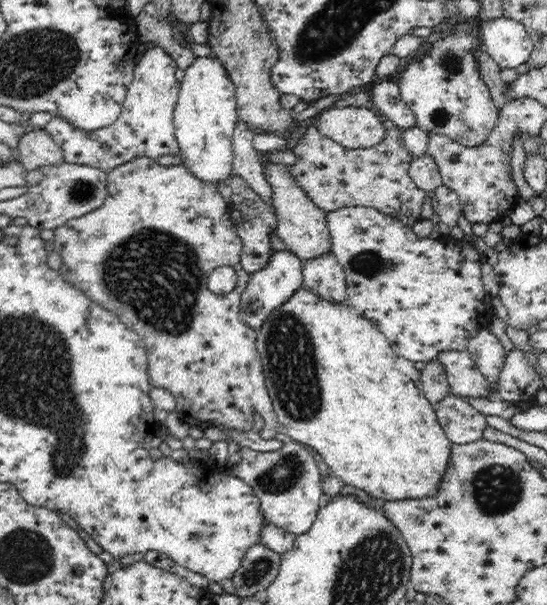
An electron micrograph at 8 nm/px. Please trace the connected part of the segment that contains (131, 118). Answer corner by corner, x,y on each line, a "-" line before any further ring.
156,47
146,51
135,66
134,79
118,119
107,128
86,133
62,117
52,117
45,131
60,144
64,161
72,165
96,167
108,173
140,157
157,160
163,155
176,156
179,150
174,131
173,111
180,91
180,82
176,80
176,68
176,61
166,50

